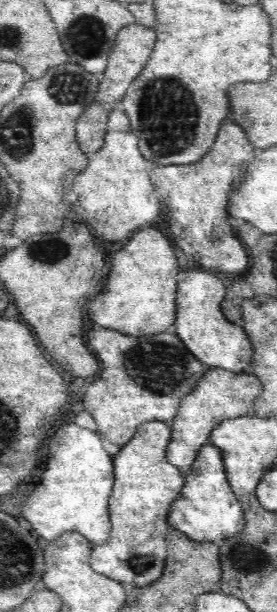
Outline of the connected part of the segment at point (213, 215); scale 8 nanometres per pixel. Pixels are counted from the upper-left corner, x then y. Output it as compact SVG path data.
M223 125L215 143L199 161L187 165L156 165L154 167L157 169L150 173L157 191L167 203L171 233L177 247L185 251L187 259L199 263L201 269L205 269L207 265L207 269L237 273L248 268L249 255L227 223L227 201L229 193L236 189L235 181L239 183L242 171L253 161L255 149L245 129L241 129L239 125Z

